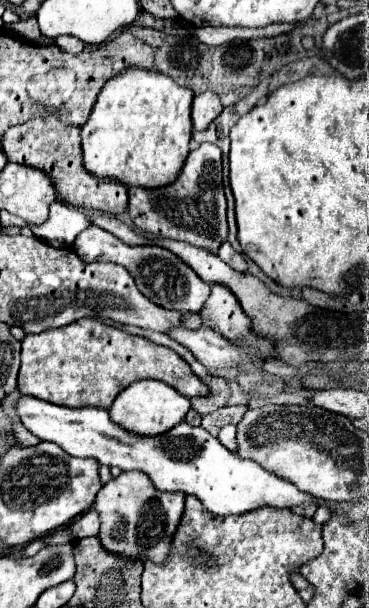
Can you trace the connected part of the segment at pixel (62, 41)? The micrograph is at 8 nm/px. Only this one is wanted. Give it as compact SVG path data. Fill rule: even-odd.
M60 36L56 40L56 44L64 50L64 52L70 52L70 54L80 54L84 50L84 44L80 44L76 38L70 38L70 36Z

